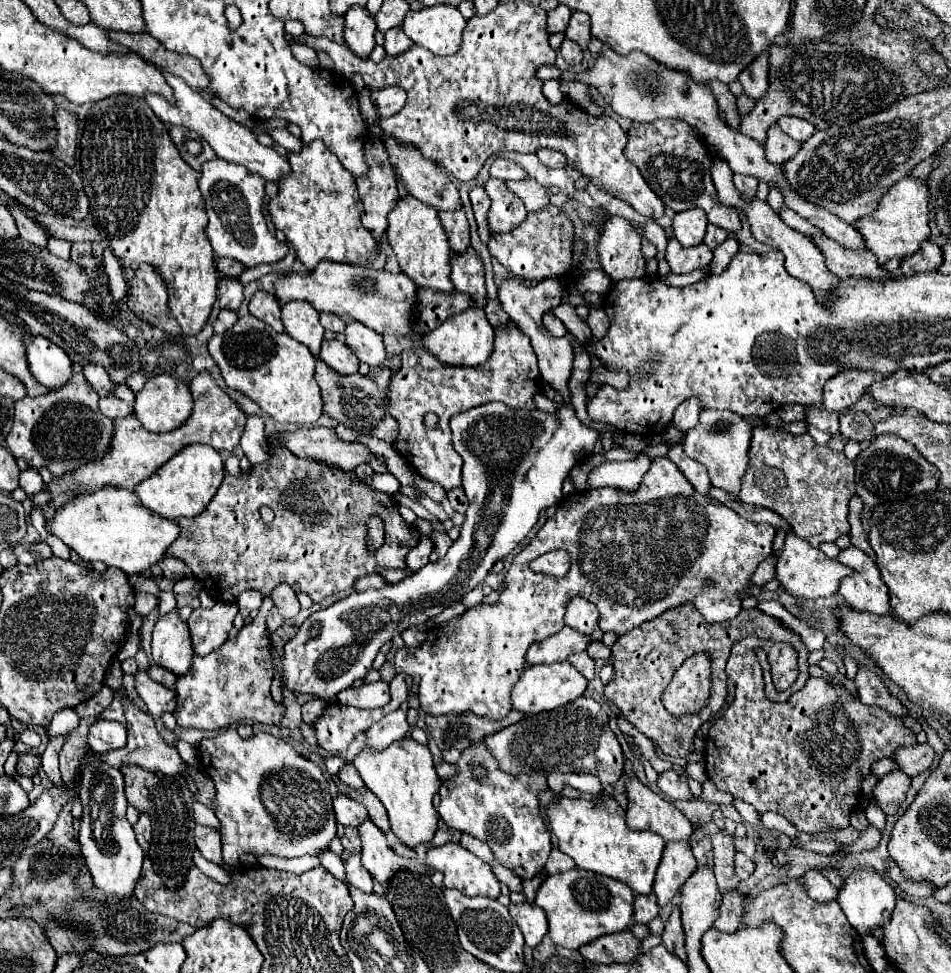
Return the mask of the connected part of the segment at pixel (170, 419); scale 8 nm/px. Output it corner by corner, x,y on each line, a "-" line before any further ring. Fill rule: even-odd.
165,373
153,379
147,379
143,389
135,393
135,403
133,403
133,411
137,419
147,431
153,431
153,433
167,433
183,425
185,419
191,415
191,407
193,407
193,399
191,399
189,387
183,381

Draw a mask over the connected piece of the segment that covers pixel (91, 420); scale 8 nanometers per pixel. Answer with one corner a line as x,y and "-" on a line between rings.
73,373
63,389
41,397
23,397
15,403
13,427
5,439
15,457
23,457
35,469
49,469
55,477
63,477
81,465
101,459
111,449
115,435
113,419
101,415
95,395
81,373

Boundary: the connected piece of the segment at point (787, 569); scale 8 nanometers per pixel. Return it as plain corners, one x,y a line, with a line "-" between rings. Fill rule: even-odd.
787,535
785,545
781,553
775,557
775,579
781,583
781,587
793,595
793,597
805,597
805,599
817,599
817,597
831,597
837,593
839,581
843,577
851,575
851,569
835,563
835,559
829,559
823,555
823,551
811,547
807,541

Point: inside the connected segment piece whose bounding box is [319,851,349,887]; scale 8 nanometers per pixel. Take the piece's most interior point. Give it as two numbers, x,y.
334,863

